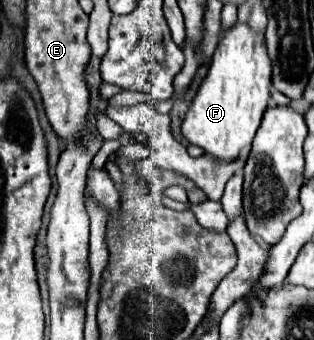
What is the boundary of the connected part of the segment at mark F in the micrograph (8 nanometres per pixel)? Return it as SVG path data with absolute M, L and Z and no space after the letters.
M236 22L220 38L208 74L186 112L182 122L184 138L190 144L200 146L218 162L232 162L242 154L242 150L250 150L252 138L268 106L270 72L272 66L266 54L264 38L254 34L246 24Z

